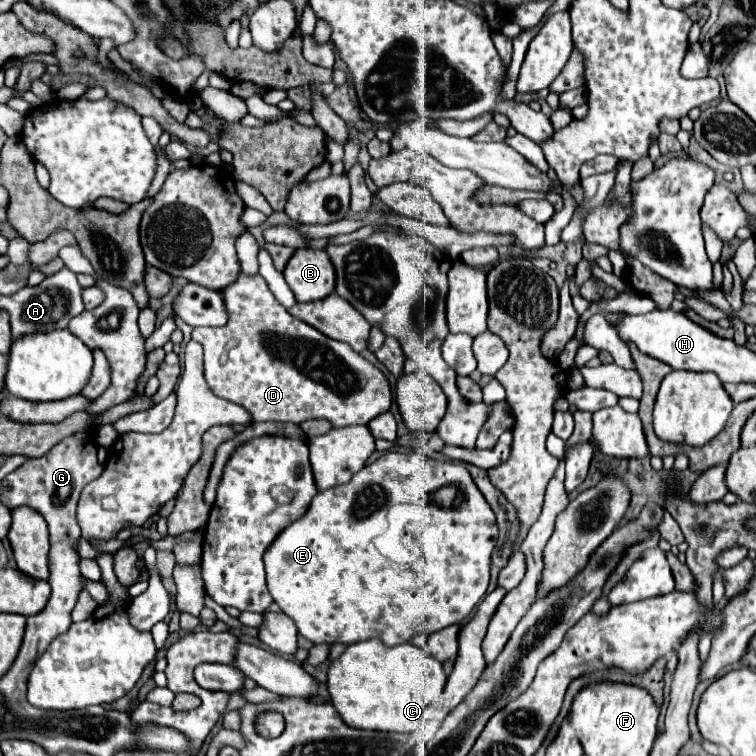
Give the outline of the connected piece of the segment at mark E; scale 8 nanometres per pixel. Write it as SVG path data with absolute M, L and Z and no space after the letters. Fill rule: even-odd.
M384 452L376 462L364 466L358 474L352 476L350 482L346 484L338 484L334 488L328 488L324 492L318 492L310 504L310 508L306 510L306 514L292 522L288 528L284 528L280 532L280 536L276 536L276 540L266 548L264 552L264 566L266 566L266 582L268 582L268 590L274 598L274 602L280 606L280 610L284 614L288 614L294 622L298 632L308 638L314 644L334 644L334 642L342 642L342 644L354 644L354 642L362 642L362 640L370 640L370 638L380 638L384 644L388 646L396 646L396 644L404 644L410 642L412 636L416 634L432 634L440 628L446 628L450 624L462 622L468 618L468 614L474 610L474 606L482 600L482 596L488 590L488 582L490 582L490 562L492 562L492 552L496 548L496 540L498 540L498 528L496 528L496 516L492 512L492 508L488 508L488 502L484 500L482 492L476 488L472 476L468 476L468 470L464 464L458 462L446 462L446 460L432 460L420 452ZM448 486L448 506L444 506L444 502L436 502L436 494L440 488ZM396 504L416 504L422 506L420 514L416 514L414 518L410 518L410 530L400 530L400 534L392 534L394 530L390 528L390 538L380 538L386 530L388 530L388 514L390 508Z

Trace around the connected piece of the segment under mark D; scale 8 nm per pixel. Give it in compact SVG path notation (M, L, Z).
M240 272L238 278L226 286L222 290L222 298L224 298L224 304L226 304L226 312L228 312L228 322L224 326L218 326L218 328L204 328L204 326L196 326L192 328L192 340L200 342L202 348L204 348L204 374L206 374L206 382L208 382L208 388L218 396L218 398L224 398L228 402L234 402L242 408L246 408L252 416L254 422L292 422L292 424L302 424L306 420L328 420L332 426L340 428L340 426L354 426L354 424L362 424L366 426L372 418L376 418L378 414L386 412L392 404L392 390L390 390L390 384L386 380L386 376L374 366L370 364L368 360L364 360L358 352L354 352L348 344L344 342L336 342L328 336L324 336L322 332L318 332L316 328L308 326L306 322L294 318L292 314L288 314L288 310L284 310L276 298L272 296L272 292L268 290L268 284L266 280L260 276L260 274L244 274Z

